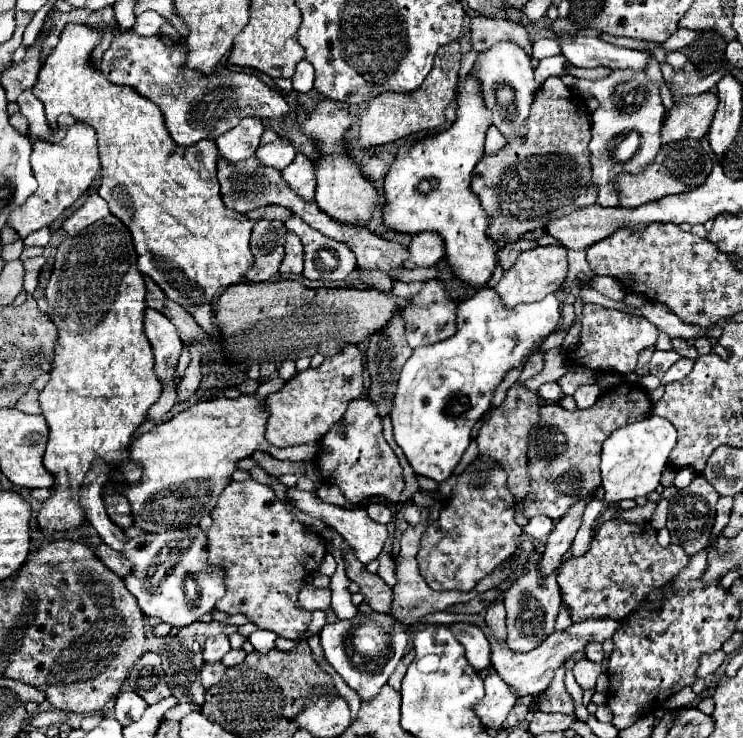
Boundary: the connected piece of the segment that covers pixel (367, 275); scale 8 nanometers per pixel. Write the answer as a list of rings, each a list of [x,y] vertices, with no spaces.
[[[360,270],[360,276],[362,276],[366,282],[370,282],[370,286],[376,288],[376,290],[388,292],[388,290],[392,288],[392,280],[390,280],[386,274],[382,274],[382,272],[362,272],[362,270]]]

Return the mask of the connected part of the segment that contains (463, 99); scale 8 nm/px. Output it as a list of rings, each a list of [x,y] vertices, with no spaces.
[[[472,74],[456,86],[456,120],[444,132],[416,144],[402,144],[384,180],[384,224],[396,232],[436,232],[444,238],[446,260],[454,274],[476,288],[484,286],[496,268],[498,248],[488,236],[490,218],[470,190],[472,170],[484,156],[484,138],[492,112],[482,100],[482,88]]]

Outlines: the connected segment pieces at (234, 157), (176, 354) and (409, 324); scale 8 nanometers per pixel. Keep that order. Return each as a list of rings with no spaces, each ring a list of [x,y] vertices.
[[[254,116],[244,118],[236,128],[216,138],[220,156],[230,162],[250,158],[260,144],[262,132],[264,132],[264,124],[260,118],[254,118]]]
[[[146,308],[144,314],[144,332],[152,344],[154,360],[156,360],[156,374],[162,382],[172,380],[176,384],[176,364],[180,358],[180,352],[184,348],[174,324],[158,310]]]
[[[424,282],[422,292],[418,292],[418,300],[414,300],[404,312],[408,344],[418,348],[454,336],[458,304],[460,300],[454,302],[440,282]]]

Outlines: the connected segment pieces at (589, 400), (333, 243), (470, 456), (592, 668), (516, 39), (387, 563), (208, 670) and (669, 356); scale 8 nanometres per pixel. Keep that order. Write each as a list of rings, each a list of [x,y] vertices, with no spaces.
[[[580,386],[576,392],[574,392],[574,400],[576,400],[576,408],[590,408],[598,396],[602,394],[602,388],[600,386]]]
[[[292,216],[286,222],[286,228],[294,232],[304,246],[304,278],[344,280],[350,272],[358,268],[356,256],[346,244],[320,234],[318,230],[310,228],[302,218]]]
[[[473,438],[452,475],[458,475],[462,473],[465,468],[477,458],[478,454],[479,450],[477,447],[476,439]]]
[[[582,658],[574,664],[574,676],[576,676],[576,682],[582,686],[582,688],[594,688],[596,686],[596,680],[598,676],[602,674],[602,664],[594,664],[590,662],[588,658]]]
[[[476,16],[472,18],[470,28],[472,28],[472,48],[478,52],[486,52],[496,42],[508,40],[508,42],[518,44],[520,48],[526,50],[528,56],[532,56],[532,42],[528,38],[528,32],[512,20]]]
[[[382,554],[380,558],[378,558],[378,562],[380,562],[380,568],[378,568],[378,576],[392,588],[394,584],[396,584],[396,572],[394,572],[394,558],[392,556],[386,556],[386,554]]]
[[[204,664],[202,666],[202,670],[200,670],[200,682],[202,682],[202,686],[208,690],[208,688],[212,688],[214,684],[218,684],[220,682],[220,678],[224,676],[224,672],[226,672],[226,666],[224,664]]]
[[[656,350],[656,352],[652,354],[652,360],[650,360],[650,374],[654,374],[654,376],[660,378],[678,358],[680,358],[680,356],[678,356],[674,350],[670,350],[670,352]]]

